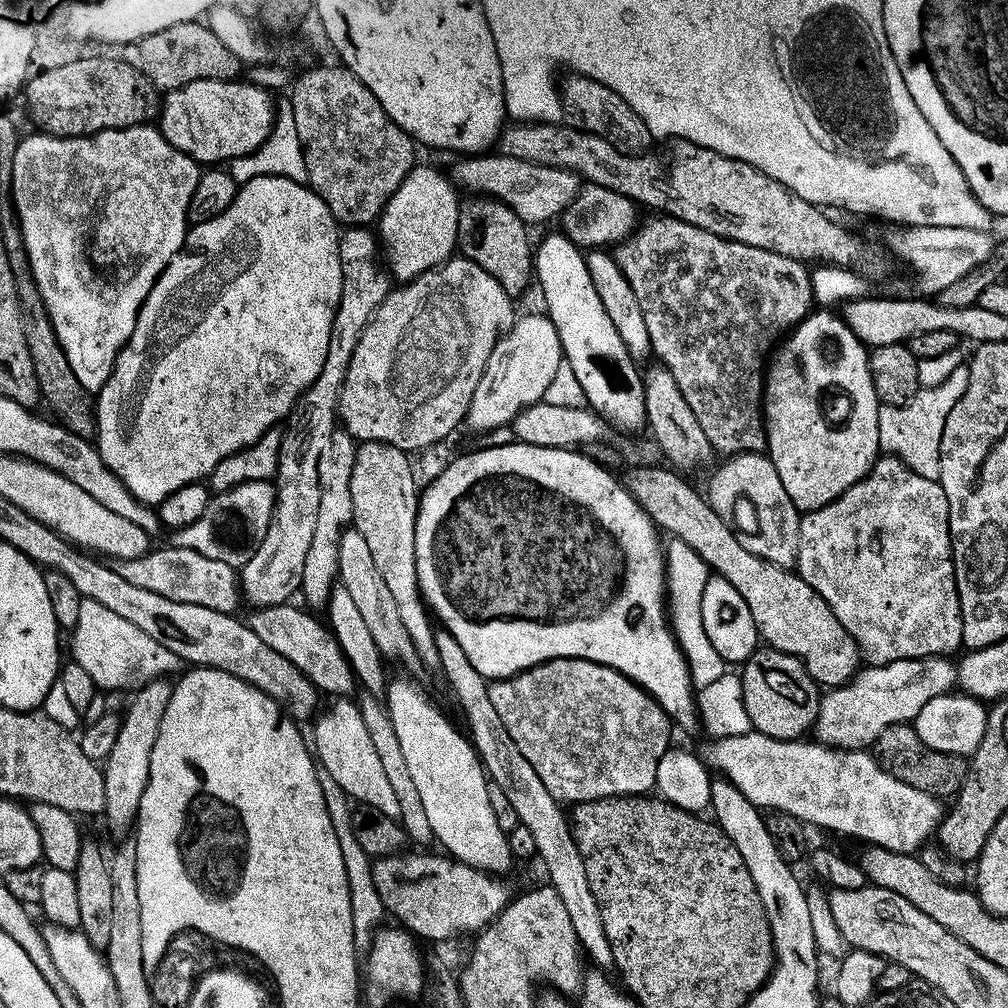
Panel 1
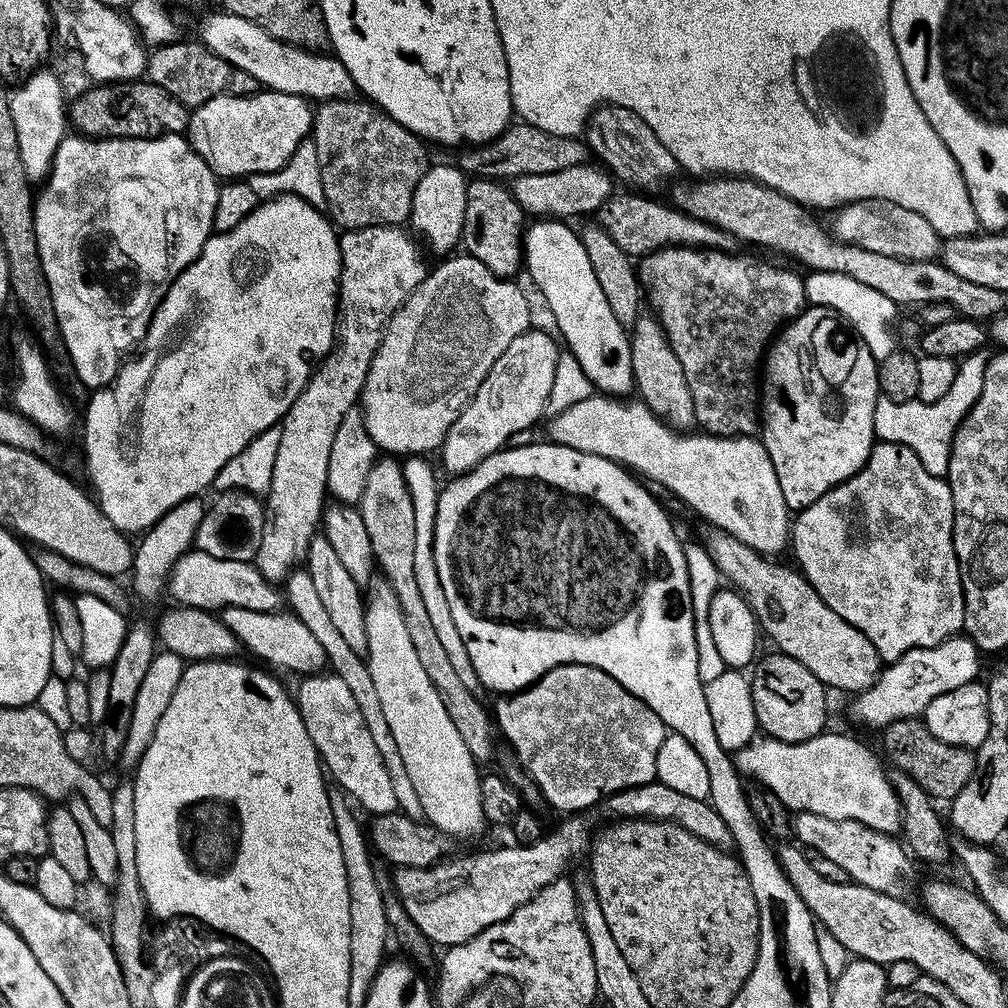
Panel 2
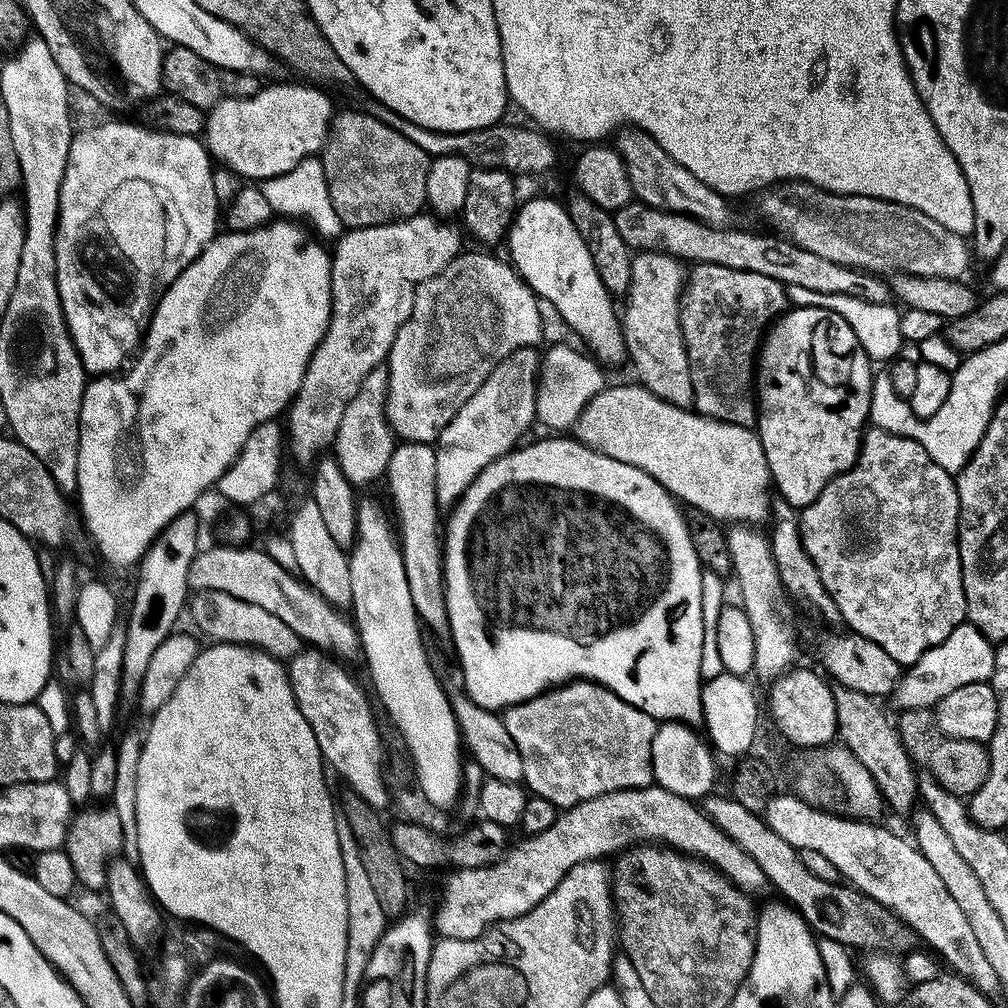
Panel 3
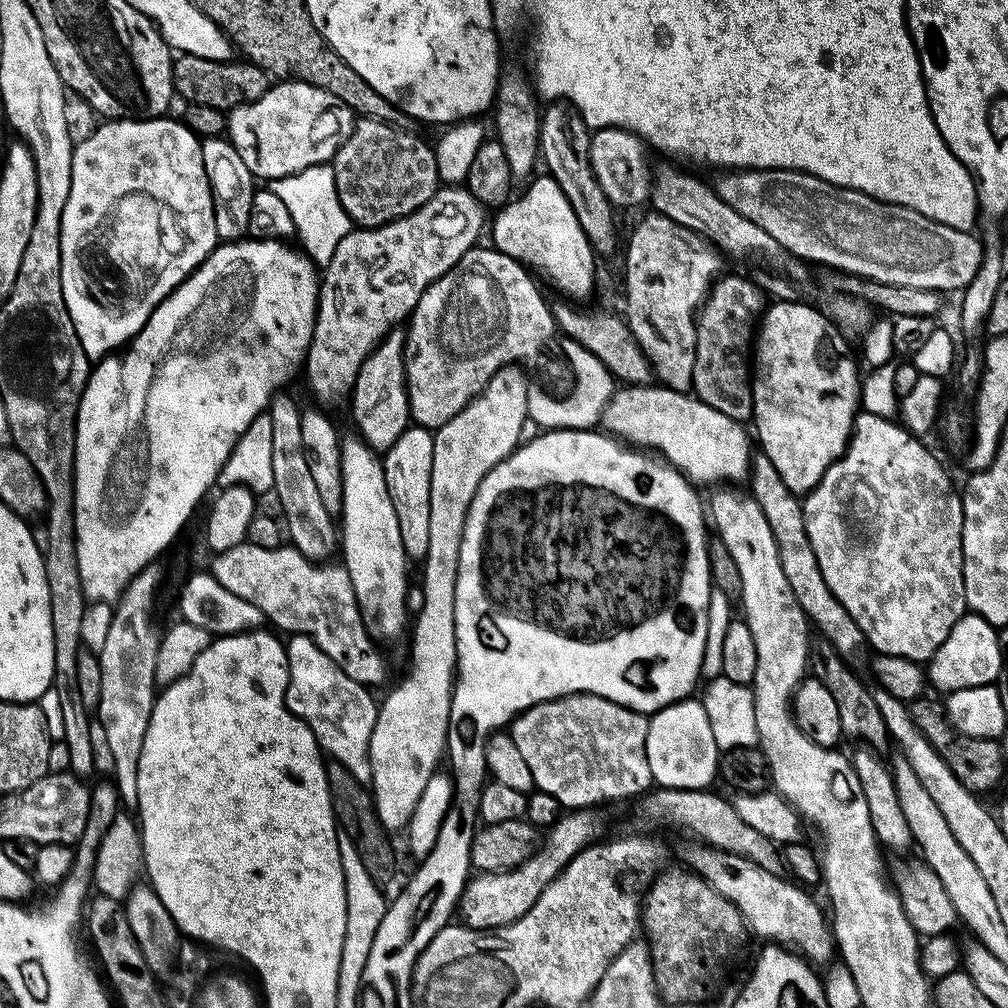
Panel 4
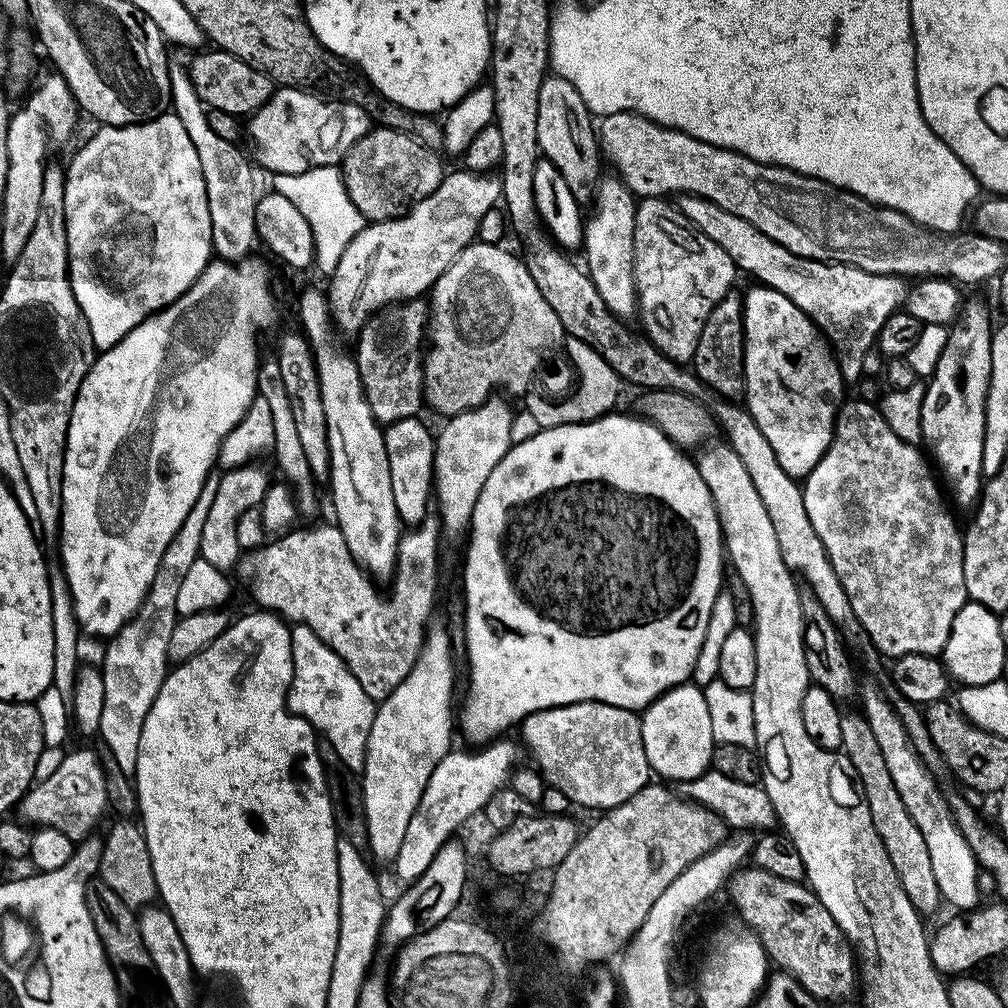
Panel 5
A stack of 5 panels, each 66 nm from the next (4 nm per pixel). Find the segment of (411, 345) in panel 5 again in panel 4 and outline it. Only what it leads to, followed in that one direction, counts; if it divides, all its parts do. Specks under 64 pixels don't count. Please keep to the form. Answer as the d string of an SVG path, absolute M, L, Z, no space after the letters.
M397 326L384 335L384 339L362 362L358 378L352 384L350 401L352 412L356 415L356 424L360 427L359 435L369 448L383 454L410 426L408 394L406 391L406 373L404 371L404 338L406 332Z

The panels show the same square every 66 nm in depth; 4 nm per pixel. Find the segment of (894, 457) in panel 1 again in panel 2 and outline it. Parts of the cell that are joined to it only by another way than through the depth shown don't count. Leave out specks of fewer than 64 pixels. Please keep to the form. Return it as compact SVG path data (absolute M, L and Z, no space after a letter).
M973 354L959 361L950 390L946 390L946 394L942 394L938 402L928 404L919 398L906 402L894 402L883 398L877 400L872 427L875 439L886 444L900 444L904 448L914 450L914 454L926 471L941 478L947 477L952 438L984 389L986 360L982 357L983 355Z

